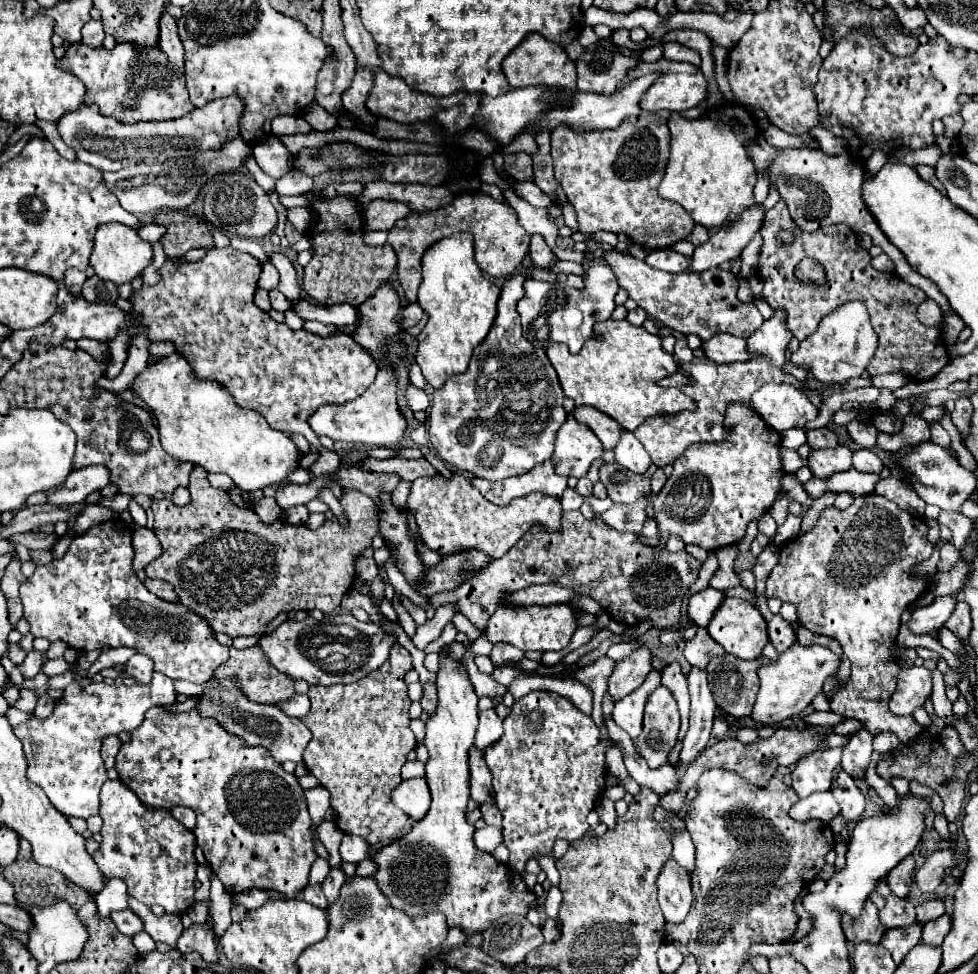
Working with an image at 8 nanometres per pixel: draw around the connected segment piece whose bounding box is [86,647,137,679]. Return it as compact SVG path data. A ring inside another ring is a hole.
M120 647L103 651L94 664L87 671L88 678L92 679L95 674L104 668L114 667L116 664L125 664L131 656L136 654L136 650L128 647Z

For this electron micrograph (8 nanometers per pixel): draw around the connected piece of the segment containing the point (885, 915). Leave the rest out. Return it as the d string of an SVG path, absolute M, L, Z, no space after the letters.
M885 880L877 882L875 892L887 902L887 906L879 912L885 928L907 928L915 924L915 906L907 898L897 898Z

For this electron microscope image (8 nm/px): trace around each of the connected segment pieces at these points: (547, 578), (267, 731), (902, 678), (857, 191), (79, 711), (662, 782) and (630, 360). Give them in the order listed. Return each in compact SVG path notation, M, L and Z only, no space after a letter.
M565 510L557 532L547 532L541 524L533 524L503 558L477 572L457 590L431 596L431 604L435 608L447 602L457 604L457 610L485 632L485 620L497 610L503 596L533 584L559 584L579 596L593 598L623 626L637 626L649 620L653 628L665 630L681 622L687 590L699 578L699 568L701 562L685 550L657 550L643 544L635 534L609 528L599 516L587 520L579 510Z
M213 676L209 682L213 682L217 688L205 688L203 694L197 696L197 706L195 706L203 718L217 720L221 728L239 736L243 740L243 744L267 748L277 762L285 762L285 760L301 762L303 750L309 744L309 740L313 738L311 730L303 724L303 720L287 716L279 706L257 704L257 702L249 700L247 694L241 692L237 678L221 680L221 678Z
M927 668L901 670L897 680L897 690L893 700L889 700L889 710L903 714L913 714L917 708L923 708L931 696L931 674Z
M763 136L749 140L745 144L745 150L747 150L749 158L753 160L757 176L767 174L769 186L777 184L777 192L779 192L781 200L787 204L789 214L793 216L793 220L797 222L799 228L803 228L805 232L813 232L817 228L825 228L831 224L847 224L853 232L869 234L873 238L873 244L881 246L883 252L895 262L895 274L899 278L921 288L929 298L933 298L943 308L943 312L951 310L947 298L939 292L939 288L909 266L909 262L905 260L901 250L891 246L889 240L885 240L883 232L877 228L877 222L873 220L873 216L869 216L869 210L865 208L865 204L861 200L863 168L849 154L827 156L819 148L817 150L809 150L809 148L783 148L781 150L781 148L771 146Z
M155 672L147 686L137 684L95 684L81 688L73 680L63 696L55 702L49 718L29 718L13 728L15 736L23 742L27 758L27 778L43 788L51 804L63 816L89 818L99 814L99 790L107 780L107 770L101 758L101 746L105 736L117 736L141 726L143 716L153 706L165 706L175 702L175 688L169 676Z
M613 716L603 718L603 726L609 732L611 740L621 748L623 752L623 760L625 760L625 768L629 770L631 778L639 784L645 786L649 790L653 790L659 796L665 796L673 790L677 790L679 778L677 778L677 770L671 764L665 764L665 768L645 768L645 760L641 760L641 756L637 756L637 750L633 748L633 742L629 738L629 734L621 728L617 728L617 724L613 722Z
M605 320L597 324L597 334L601 334L603 340L589 340L589 344L585 344L577 356L573 356L565 344L551 342L545 348L553 368L557 370L565 396L573 398L577 406L593 406L629 430L637 430L647 418L657 414L673 414L697 408L689 396L671 394L679 390L665 390L657 384L661 378L671 376L681 366L673 354L663 350L659 336L649 334L643 326L633 326L627 320Z

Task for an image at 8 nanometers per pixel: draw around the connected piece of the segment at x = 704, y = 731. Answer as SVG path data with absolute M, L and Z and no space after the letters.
M691 668L687 680L691 694L691 716L689 716L689 730L683 738L683 750L679 762L693 762L705 750L711 738L711 726L717 708L709 690L705 668Z

